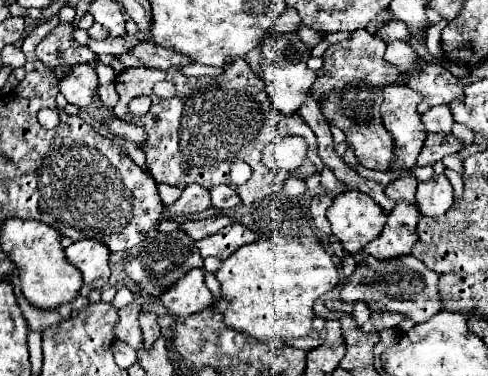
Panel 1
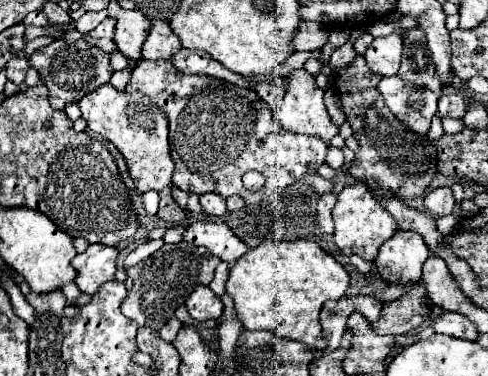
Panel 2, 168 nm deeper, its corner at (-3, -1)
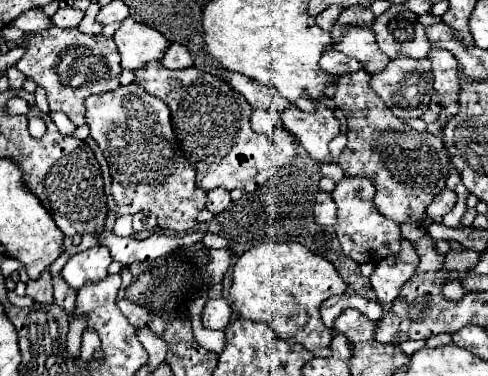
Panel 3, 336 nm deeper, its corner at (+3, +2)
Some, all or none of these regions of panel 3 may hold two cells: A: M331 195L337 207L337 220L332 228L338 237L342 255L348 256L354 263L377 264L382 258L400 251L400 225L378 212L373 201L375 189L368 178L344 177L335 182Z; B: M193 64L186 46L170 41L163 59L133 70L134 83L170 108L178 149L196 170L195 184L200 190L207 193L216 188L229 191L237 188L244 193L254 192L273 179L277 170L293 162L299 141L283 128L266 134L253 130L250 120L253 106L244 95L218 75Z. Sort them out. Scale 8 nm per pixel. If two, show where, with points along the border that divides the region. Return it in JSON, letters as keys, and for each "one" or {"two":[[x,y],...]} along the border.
{"A":"one","B":{"two":[[158,61],[166,67],[173,69],[192,65]]}}

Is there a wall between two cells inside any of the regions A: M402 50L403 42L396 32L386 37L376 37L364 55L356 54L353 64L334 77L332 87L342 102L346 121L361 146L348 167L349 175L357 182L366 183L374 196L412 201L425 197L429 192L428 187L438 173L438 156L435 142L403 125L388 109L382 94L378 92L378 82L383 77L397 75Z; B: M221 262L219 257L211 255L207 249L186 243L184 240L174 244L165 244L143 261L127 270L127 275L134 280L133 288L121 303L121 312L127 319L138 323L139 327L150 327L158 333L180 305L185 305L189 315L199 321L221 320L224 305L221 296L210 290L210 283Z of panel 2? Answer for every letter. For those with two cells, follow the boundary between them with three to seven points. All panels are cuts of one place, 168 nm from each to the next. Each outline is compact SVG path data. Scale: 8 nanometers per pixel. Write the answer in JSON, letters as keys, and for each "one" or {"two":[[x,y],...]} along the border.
{"A":{"two":[[363,55],[362,58],[369,70],[383,76]]},"B":{"two":[[208,286],[199,285],[184,301],[185,304]]}}

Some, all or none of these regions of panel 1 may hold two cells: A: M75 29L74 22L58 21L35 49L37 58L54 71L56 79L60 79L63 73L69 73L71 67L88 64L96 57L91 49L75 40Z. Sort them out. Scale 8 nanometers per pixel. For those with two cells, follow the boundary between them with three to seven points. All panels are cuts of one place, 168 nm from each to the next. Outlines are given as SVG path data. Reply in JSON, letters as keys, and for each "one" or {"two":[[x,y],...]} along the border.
{"A":"one"}

